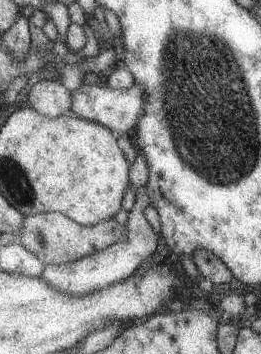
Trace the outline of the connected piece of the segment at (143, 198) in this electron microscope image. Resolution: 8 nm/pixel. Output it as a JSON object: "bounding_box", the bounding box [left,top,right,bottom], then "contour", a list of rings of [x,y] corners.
{"bounding_box":[42,187,161,297],"contour":[[[145,187],[145,189],[139,189],[139,193],[135,195],[135,205],[126,225],[127,237],[125,237],[125,241],[119,241],[119,243],[83,257],[79,261],[71,261],[71,263],[65,263],[65,265],[47,265],[42,275],[43,279],[51,287],[55,287],[57,291],[61,291],[61,293],[69,293],[69,295],[81,297],[81,295],[103,291],[103,289],[107,289],[107,287],[111,287],[111,285],[115,285],[119,281],[129,279],[129,277],[133,276],[135,270],[139,269],[141,263],[145,261],[150,262],[151,256],[161,244],[159,235],[151,227],[151,223],[149,223],[149,219],[147,219],[145,213],[145,209],[152,204],[151,194],[148,187]]]}

